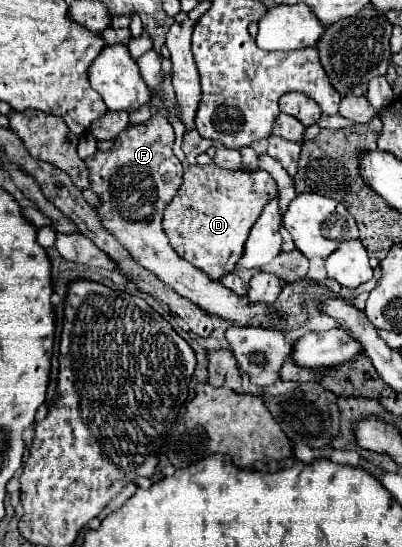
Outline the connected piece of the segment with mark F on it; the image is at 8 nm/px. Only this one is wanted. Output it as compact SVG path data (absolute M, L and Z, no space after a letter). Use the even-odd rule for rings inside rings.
M152 115L150 121L142 125L128 125L116 141L112 151L98 151L96 155L116 155L116 173L108 173L104 183L92 183L100 205L96 207L98 217L106 231L110 231L120 245L132 255L136 263L144 269L154 273L164 285L178 291L182 297L190 299L194 305L206 309L208 313L216 313L220 317L232 319L240 325L258 327L266 321L266 315L272 307L266 305L248 305L246 297L234 295L230 289L222 287L218 281L206 279L202 271L194 265L186 263L168 243L166 233L162 231L162 213L166 205L176 195L178 187L182 185L182 163L172 153L174 145L174 129L162 115ZM112 175L112 181L110 181Z

